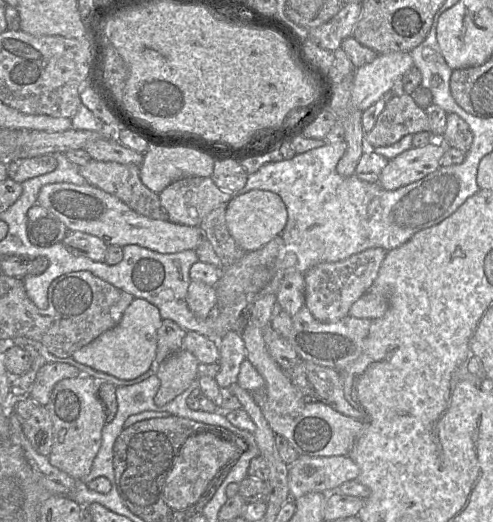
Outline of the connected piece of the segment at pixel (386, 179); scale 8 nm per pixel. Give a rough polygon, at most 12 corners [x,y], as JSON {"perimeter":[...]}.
{"perimeter":[[440,139],[388,162],[378,184],[396,190],[440,167]]}

